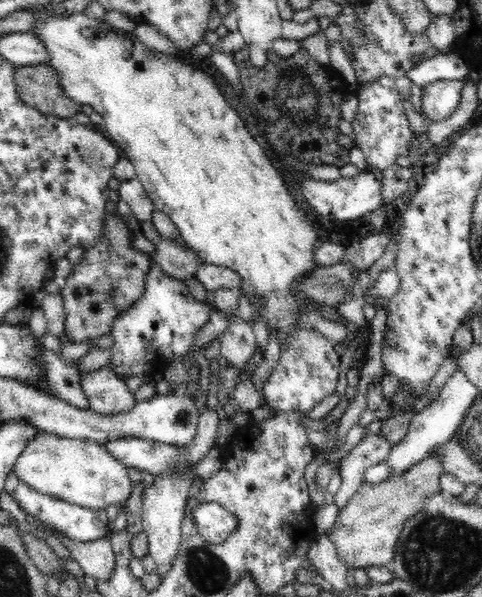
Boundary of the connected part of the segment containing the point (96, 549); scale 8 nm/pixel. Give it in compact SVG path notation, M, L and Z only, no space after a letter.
M24 513L29 524L35 524L40 530L58 536L59 541L68 548L73 559L78 562L88 576L92 576L96 580L108 580L111 577L111 572L114 572L116 566L116 555L112 550L111 537L104 535L94 542L77 542L77 540L66 538L65 534L61 534L57 530L45 528L35 516Z

